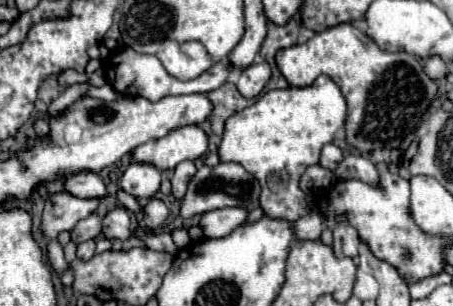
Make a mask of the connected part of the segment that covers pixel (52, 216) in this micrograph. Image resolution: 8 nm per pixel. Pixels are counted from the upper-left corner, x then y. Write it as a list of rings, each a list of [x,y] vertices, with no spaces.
[[[39,187],[39,195],[45,195],[41,233],[47,239],[57,239],[61,231],[71,231],[79,219],[91,215],[99,205],[99,199],[79,199],[71,193],[49,195],[43,187]]]

